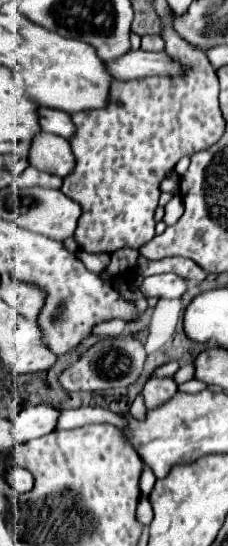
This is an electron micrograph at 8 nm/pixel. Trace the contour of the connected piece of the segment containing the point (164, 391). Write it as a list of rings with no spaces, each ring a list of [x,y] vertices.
[[[168,377],[168,379],[148,379],[144,389],[142,389],[146,409],[150,411],[150,409],[164,405],[166,401],[170,401],[176,395],[176,391],[178,391],[178,387],[176,387],[172,377]]]

